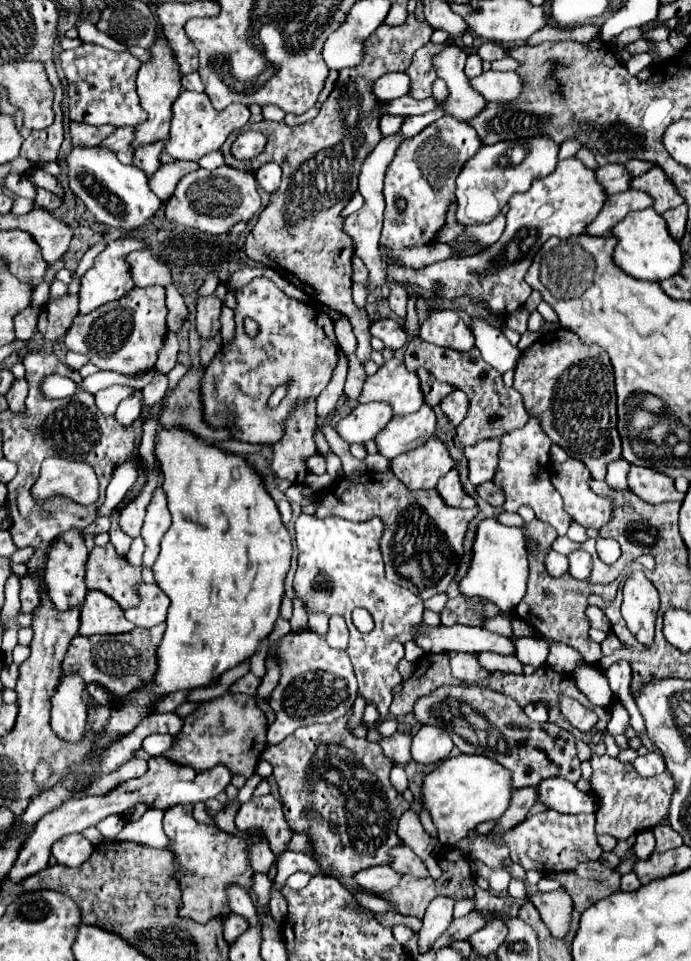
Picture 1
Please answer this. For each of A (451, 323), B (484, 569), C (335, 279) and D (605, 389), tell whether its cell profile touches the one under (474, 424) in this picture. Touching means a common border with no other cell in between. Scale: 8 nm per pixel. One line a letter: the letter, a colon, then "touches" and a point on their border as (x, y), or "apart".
A: touches (444, 347)
B: apart
C: apart
D: touches (522, 399)

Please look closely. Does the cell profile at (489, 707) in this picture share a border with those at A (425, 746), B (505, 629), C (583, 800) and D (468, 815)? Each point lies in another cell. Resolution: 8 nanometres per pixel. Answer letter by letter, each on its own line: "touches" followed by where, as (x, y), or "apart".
A: touches (444, 731)
B: apart
C: touches (553, 777)
D: touches (494, 761)

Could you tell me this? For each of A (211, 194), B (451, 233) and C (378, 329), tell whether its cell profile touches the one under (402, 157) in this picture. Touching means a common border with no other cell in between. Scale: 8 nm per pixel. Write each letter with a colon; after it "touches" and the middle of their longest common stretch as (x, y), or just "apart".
A: apart
B: touches (443, 221)
C: apart

